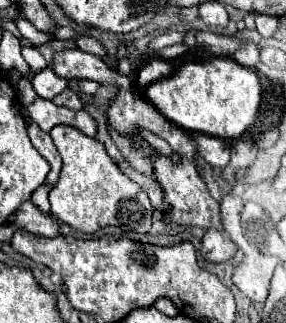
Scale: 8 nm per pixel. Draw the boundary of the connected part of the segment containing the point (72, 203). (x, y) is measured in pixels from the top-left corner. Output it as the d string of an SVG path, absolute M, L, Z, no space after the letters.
M56 125L52 141L62 157L60 179L50 191L50 213L56 221L82 233L94 233L100 227L130 227L132 233L148 233L152 225L152 205L148 195L130 181L108 157L104 145L94 137L70 125Z

